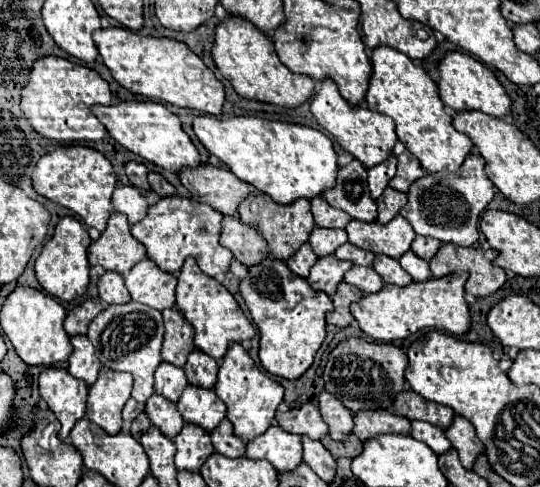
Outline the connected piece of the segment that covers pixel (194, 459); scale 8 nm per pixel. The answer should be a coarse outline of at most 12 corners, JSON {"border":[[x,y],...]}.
{"border":[[187,423],[173,437],[177,469],[199,471],[215,451],[209,433]]}

